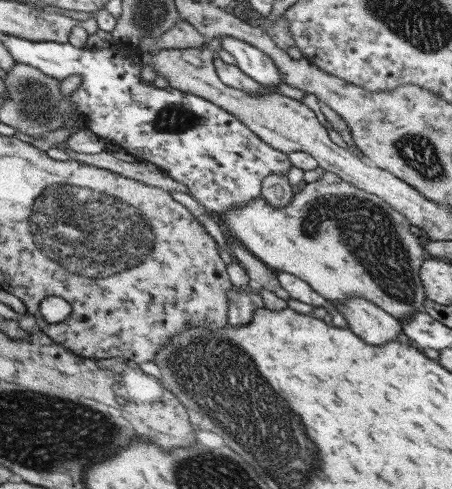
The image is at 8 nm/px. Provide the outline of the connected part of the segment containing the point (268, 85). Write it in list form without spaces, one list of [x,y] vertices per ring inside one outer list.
[[[217,36],[220,38],[220,48],[226,50],[235,59],[236,67],[256,80],[260,86],[269,91],[275,91],[283,83],[283,77],[275,63],[261,49],[247,44],[245,41],[231,38],[231,36]]]

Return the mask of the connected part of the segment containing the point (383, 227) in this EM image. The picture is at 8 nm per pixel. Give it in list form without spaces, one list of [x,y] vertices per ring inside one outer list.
[[[325,170],[318,180],[305,183],[305,186],[303,186],[301,190],[291,196],[291,202],[289,202],[285,208],[271,208],[269,204],[265,204],[263,196],[259,194],[259,198],[247,202],[243,208],[229,208],[229,210],[223,210],[223,212],[219,213],[223,216],[223,225],[225,229],[227,229],[227,232],[233,235],[245,249],[253,254],[253,256],[257,257],[267,267],[275,271],[288,272],[300,278],[305,284],[308,284],[315,290],[319,296],[322,296],[330,303],[341,302],[341,304],[343,304],[347,298],[359,296],[359,298],[363,298],[363,300],[373,302],[373,304],[377,305],[377,308],[381,308],[381,310],[387,312],[387,314],[390,314],[399,322],[401,322],[403,318],[407,320],[409,316],[413,316],[417,311],[423,311],[423,303],[426,296],[419,278],[419,268],[424,261],[423,248],[420,244],[421,239],[407,231],[410,224],[407,222],[407,218],[403,218],[397,210],[393,210],[393,207],[389,206],[389,204],[385,204],[381,198],[377,198],[377,196],[373,196],[373,194],[367,194],[367,192],[363,192],[363,190],[351,186],[349,182],[341,180],[341,178],[339,178],[337,174],[333,174],[333,172],[327,172],[327,170]]]

